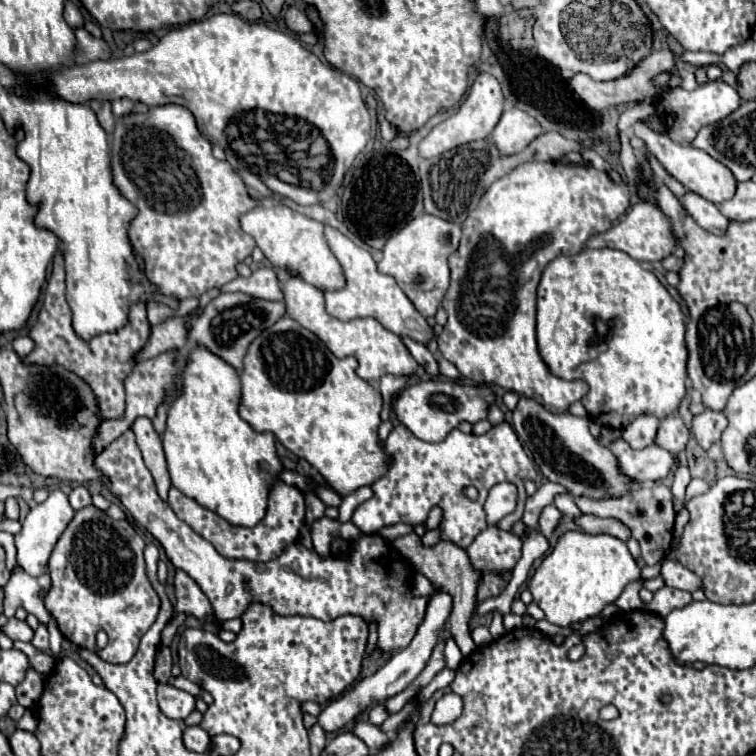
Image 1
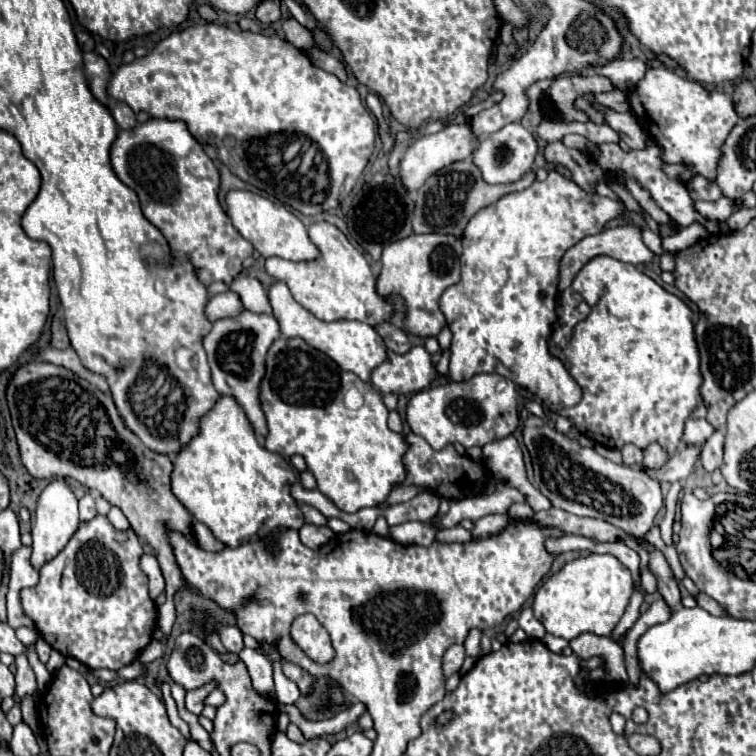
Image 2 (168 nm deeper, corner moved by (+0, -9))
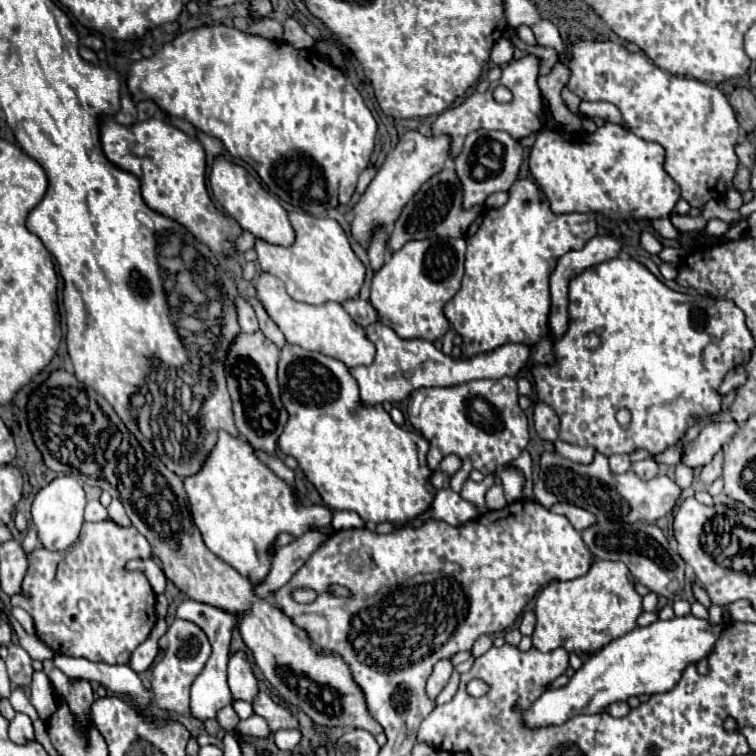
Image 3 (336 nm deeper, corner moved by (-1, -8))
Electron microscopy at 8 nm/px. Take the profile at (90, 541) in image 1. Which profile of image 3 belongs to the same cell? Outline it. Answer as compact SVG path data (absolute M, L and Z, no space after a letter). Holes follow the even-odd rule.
M114 521L84 523L80 537L64 551L48 551L38 547L28 557L28 571L22 581L22 589L30 593L30 599L12 595L12 605L26 609L36 627L36 635L54 651L70 657L82 657L88 661L102 661L108 665L126 665L132 651L146 641L156 623L156 595L148 585L144 573L128 573L124 565L132 559L148 559L150 543L136 527L120 527Z

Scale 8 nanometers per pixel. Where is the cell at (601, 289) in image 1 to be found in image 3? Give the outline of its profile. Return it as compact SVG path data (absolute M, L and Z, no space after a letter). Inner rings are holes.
M610 259L606 263L600 263L596 267L586 269L584 273L580 273L578 277L574 277L570 281L570 327L566 331L566 335L554 343L554 363L550 367L532 367L532 377L536 383L536 391L538 391L538 399L546 401L556 415L560 417L560 441L566 441L570 445L580 445L580 447L594 447L598 453L602 453L604 457L610 455L632 455L636 449L646 449L652 455L662 453L668 445L678 443L690 425L694 425L694 421L698 417L706 417L712 415L720 409L722 405L722 395L718 393L718 387L722 383L722 379L738 365L744 365L754 349L754 339L752 333L748 331L746 323L744 323L744 313L728 299L716 299L710 295L688 295L688 293L678 293L670 287L666 287L660 279L656 279L642 263L634 261L634 259ZM620 407L630 409L632 413L632 423L628 431L622 431L622 427L616 421L616 411Z

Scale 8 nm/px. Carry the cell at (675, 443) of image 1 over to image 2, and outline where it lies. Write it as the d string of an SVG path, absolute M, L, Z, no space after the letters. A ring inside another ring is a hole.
M653 442L653 444L649 444L645 448L645 460L643 460L643 464L655 468L655 466L661 466L663 462L667 462L667 458L669 458L667 450L663 446L659 446L657 442Z

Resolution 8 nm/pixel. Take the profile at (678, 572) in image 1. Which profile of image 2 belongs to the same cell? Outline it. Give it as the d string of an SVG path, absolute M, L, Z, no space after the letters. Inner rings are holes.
M699 592L699 594L695 596L695 600L697 600L697 604L699 604L703 610L707 610L707 612L713 614L713 616L723 616L723 614L725 614L723 608L721 608L711 596L707 596L707 594L703 594L703 592Z

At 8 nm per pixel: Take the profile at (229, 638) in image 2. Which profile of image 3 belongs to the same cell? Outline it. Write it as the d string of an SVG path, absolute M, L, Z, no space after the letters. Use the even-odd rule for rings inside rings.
M242 651L234 653L228 661L228 687L234 699L242 699L248 703L252 703L258 695L258 681L246 659L246 653Z

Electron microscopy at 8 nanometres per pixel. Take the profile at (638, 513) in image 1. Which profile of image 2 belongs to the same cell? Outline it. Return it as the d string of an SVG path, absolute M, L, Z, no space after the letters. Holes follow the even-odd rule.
M641 566L641 584L643 584L647 594L653 594L657 590L657 580L655 580L655 576L651 574L651 570L647 566Z

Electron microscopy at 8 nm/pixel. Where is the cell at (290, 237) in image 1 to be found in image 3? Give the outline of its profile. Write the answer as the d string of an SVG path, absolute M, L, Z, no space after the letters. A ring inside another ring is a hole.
M218 155L214 159L212 171L210 171L210 189L212 189L214 197L220 201L220 205L240 223L240 227L250 231L254 237L272 241L274 245L292 243L294 233L292 233L292 225L288 225L286 209L244 167L228 161L224 155Z

